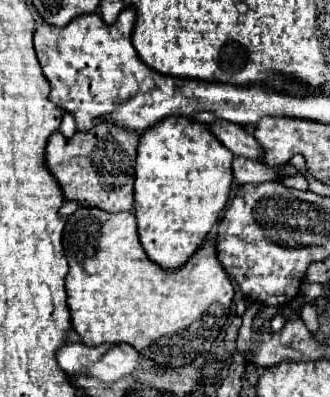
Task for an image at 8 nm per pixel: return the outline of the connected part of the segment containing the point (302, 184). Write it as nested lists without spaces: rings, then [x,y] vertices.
[[[296,174],[296,176],[288,176],[288,178],[282,178],[280,180],[282,184],[290,186],[290,188],[296,188],[296,190],[308,190],[308,182],[302,174]]]

